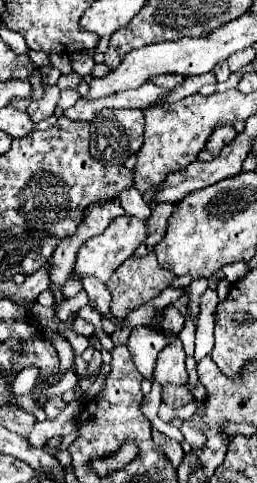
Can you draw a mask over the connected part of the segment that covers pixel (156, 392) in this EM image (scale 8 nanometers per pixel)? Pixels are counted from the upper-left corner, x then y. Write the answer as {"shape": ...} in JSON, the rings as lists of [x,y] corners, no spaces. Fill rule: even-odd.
{"shape":[[[152,382],[152,392],[146,396],[146,400],[144,400],[144,414],[146,414],[146,418],[152,422],[154,418],[156,418],[156,412],[158,412],[158,406],[160,406],[160,402],[162,402],[162,398],[160,398],[160,392],[162,392],[162,388],[160,388],[160,384],[156,384],[156,382]]]}

